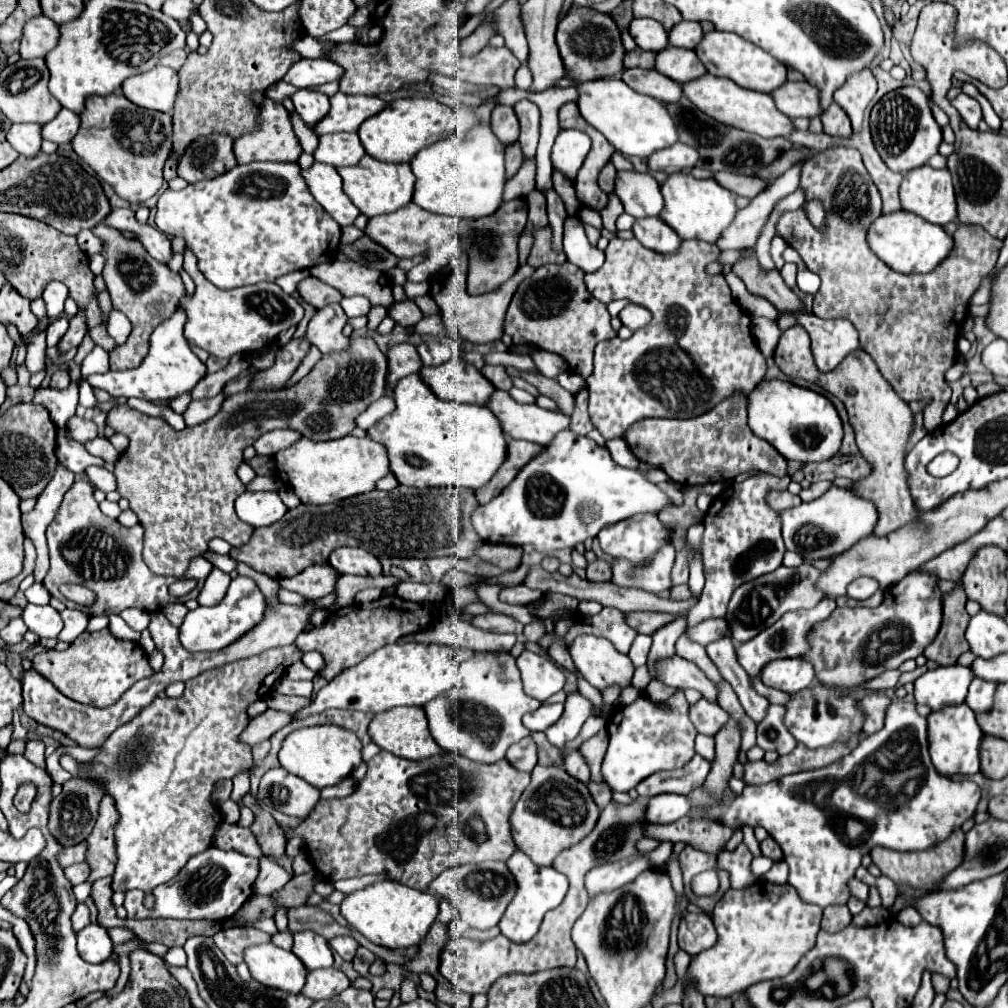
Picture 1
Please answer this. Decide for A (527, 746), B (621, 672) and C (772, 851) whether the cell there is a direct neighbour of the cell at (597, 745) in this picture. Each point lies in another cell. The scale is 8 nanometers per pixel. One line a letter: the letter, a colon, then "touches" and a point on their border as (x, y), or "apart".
A: apart
B: apart
C: apart

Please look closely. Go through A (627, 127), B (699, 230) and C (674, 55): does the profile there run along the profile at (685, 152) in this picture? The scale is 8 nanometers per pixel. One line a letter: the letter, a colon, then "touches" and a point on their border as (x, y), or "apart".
A: touches (663, 149)
B: touches (675, 172)
C: apart

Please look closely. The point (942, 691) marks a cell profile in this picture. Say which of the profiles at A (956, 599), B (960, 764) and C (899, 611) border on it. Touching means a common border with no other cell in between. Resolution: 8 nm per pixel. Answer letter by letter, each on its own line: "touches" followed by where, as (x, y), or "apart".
A: touches (948, 664)
B: touches (948, 705)
C: apart

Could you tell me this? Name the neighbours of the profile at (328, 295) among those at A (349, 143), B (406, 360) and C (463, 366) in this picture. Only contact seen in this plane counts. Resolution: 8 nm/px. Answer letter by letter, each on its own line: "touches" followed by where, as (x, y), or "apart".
A: apart
B: apart
C: apart

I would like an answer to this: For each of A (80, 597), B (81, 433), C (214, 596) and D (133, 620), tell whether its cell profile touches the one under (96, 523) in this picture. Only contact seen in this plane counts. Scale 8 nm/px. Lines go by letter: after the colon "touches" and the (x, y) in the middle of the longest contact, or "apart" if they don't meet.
A: touches (75, 601)
B: apart
C: touches (206, 578)
D: touches (135, 607)

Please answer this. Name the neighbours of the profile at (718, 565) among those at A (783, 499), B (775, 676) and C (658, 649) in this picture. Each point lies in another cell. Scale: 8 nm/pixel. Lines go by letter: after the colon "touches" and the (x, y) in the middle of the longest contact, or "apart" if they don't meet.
A: touches (768, 502)
B: apart
C: touches (686, 620)

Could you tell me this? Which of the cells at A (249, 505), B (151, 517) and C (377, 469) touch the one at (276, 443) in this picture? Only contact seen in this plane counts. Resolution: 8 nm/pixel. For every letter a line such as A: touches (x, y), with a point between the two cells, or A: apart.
A: apart
B: touches (279, 428)
C: touches (287, 446)

